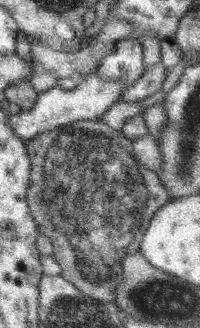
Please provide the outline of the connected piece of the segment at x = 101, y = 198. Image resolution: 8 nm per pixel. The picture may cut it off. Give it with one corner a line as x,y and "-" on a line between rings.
100,118
94,120
77,120
76,122
60,125
49,131
37,134
34,138
24,140
26,150
28,150
27,155
31,162
30,184
27,188
25,198
27,199
30,214
38,226
38,232
53,240
53,257
61,266
61,277
71,282
88,300
106,305
109,303
114,304
115,288
119,284
122,284
123,260
125,256
139,252
141,240
150,224
150,220
152,220
151,218
158,208
170,200
168,192
166,192
163,184
159,180
159,176
135,159
134,147
131,146
131,141
124,133
110,128
108,123
101,121

